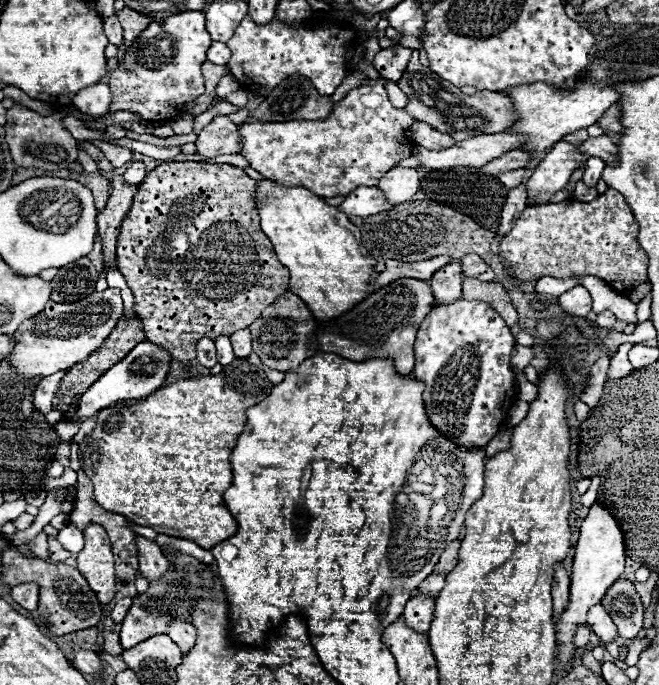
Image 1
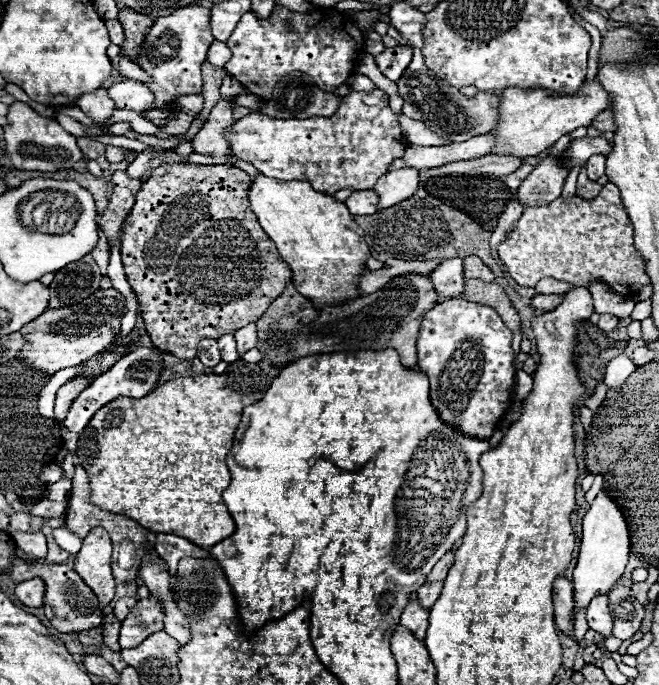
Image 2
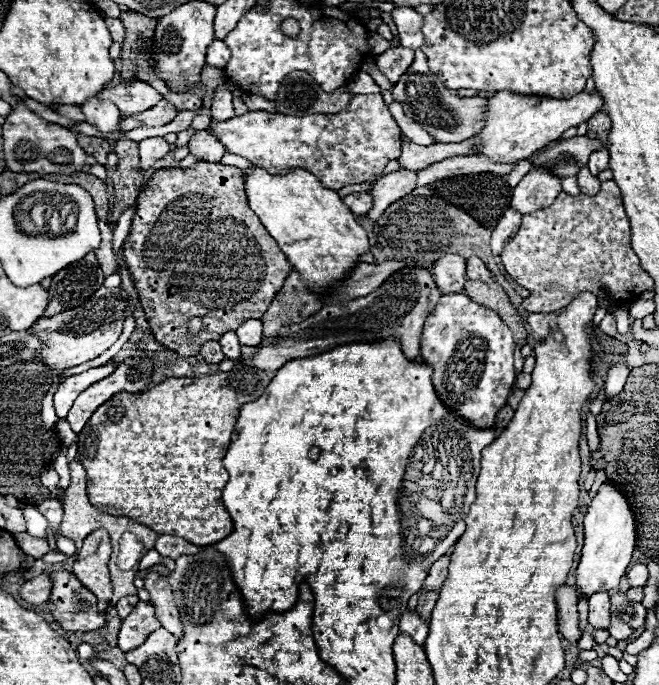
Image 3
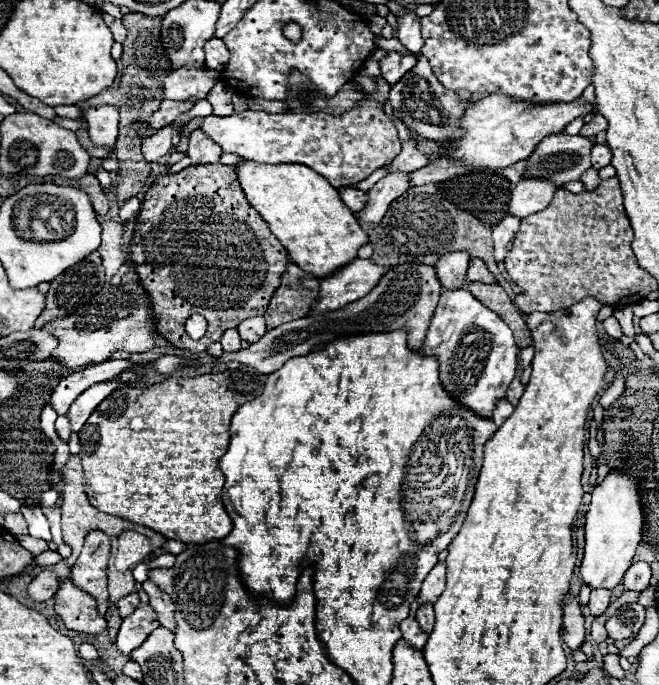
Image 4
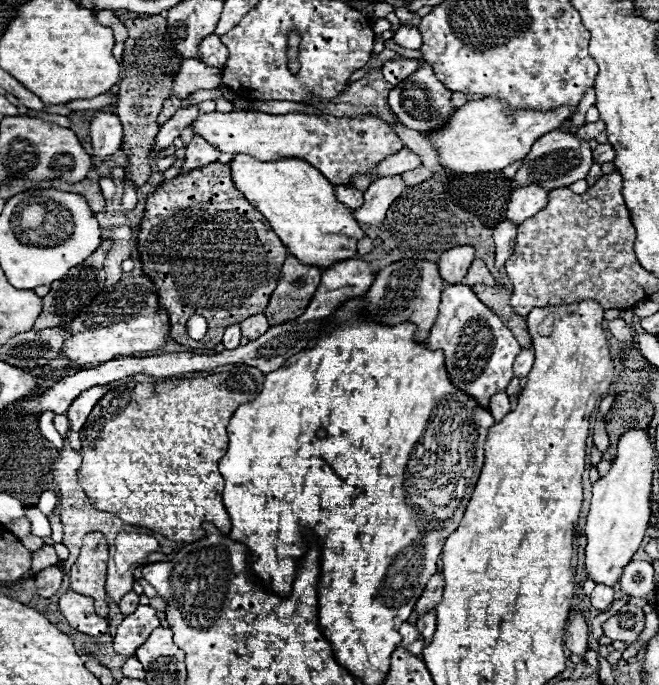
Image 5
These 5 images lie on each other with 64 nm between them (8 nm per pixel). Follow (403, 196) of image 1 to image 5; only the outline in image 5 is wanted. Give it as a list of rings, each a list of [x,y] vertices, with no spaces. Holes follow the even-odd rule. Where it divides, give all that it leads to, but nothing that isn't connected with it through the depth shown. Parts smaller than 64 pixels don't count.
[[[388,176],[372,182],[364,192],[364,204],[352,210],[356,222],[360,224],[380,224],[386,216],[390,204],[402,194],[404,182],[400,176]]]

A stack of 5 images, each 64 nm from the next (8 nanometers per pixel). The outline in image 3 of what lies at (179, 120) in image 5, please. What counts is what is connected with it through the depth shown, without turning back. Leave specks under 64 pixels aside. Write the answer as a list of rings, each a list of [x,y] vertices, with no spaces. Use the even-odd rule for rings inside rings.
[[[164,136],[146,138],[140,142],[140,168],[146,170],[154,166],[156,160],[164,158],[170,152],[170,144],[164,140]]]

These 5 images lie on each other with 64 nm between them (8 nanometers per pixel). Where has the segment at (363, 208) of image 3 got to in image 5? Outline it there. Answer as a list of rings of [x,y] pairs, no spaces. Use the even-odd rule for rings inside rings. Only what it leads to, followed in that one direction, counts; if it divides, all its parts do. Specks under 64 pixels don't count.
[[[336,184],[336,186],[334,186],[334,194],[336,194],[336,198],[338,198],[344,206],[348,206],[348,208],[352,208],[352,210],[360,208],[360,204],[364,202],[364,200],[362,200],[362,192],[356,190],[356,188],[352,188],[352,186],[346,186],[346,184]]]

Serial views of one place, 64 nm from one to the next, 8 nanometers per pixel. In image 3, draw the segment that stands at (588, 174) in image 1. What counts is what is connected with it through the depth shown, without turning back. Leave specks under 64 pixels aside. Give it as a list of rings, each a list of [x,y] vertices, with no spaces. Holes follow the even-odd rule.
[[[600,148],[596,152],[590,154],[590,162],[588,162],[588,168],[594,176],[598,176],[604,168],[608,168],[608,162],[610,162],[610,154],[606,148]]]

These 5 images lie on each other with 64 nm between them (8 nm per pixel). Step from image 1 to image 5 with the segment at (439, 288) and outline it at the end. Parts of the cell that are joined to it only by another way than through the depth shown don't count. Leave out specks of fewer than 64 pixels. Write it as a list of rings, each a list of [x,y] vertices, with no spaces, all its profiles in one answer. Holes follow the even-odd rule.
[[[454,246],[454,248],[446,250],[440,256],[440,260],[438,260],[442,278],[448,284],[452,284],[452,282],[464,282],[464,276],[468,272],[470,264],[474,262],[474,258],[476,258],[474,246]]]

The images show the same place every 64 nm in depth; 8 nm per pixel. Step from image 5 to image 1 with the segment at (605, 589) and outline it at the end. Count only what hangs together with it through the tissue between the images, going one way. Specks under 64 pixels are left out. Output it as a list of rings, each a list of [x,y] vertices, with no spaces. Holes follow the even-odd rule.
[[[596,604],[596,606],[592,606],[592,610],[588,610],[586,622],[588,622],[588,626],[592,628],[592,632],[594,632],[604,644],[608,644],[608,642],[612,642],[614,638],[618,638],[616,626],[614,626],[610,614],[604,610],[602,604]]]

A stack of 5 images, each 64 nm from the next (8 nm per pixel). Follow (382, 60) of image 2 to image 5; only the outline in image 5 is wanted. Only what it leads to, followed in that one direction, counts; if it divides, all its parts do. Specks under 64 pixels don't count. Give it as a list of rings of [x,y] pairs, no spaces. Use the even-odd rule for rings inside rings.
[[[390,60],[390,62],[384,62],[382,74],[386,82],[390,82],[392,86],[398,86],[404,78],[414,74],[418,68],[420,68],[418,60]]]

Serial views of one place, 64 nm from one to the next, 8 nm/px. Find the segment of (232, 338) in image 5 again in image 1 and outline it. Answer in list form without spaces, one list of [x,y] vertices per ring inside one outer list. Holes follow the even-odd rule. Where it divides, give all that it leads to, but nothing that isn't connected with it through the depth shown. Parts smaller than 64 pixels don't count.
[[[220,336],[214,340],[216,342],[216,352],[218,352],[218,362],[222,366],[230,364],[236,356],[234,356],[234,350],[232,350],[232,342],[230,342],[230,336]]]

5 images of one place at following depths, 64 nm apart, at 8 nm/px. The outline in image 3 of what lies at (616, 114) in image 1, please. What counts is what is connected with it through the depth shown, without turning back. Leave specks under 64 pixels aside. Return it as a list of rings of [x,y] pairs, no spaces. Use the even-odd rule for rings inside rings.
[[[598,112],[588,120],[588,132],[604,132],[604,130],[610,130],[610,118],[604,112]]]

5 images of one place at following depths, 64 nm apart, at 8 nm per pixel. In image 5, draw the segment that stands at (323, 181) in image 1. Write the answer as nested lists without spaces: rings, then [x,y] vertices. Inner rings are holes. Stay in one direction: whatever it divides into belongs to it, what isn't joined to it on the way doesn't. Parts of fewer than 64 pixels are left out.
[[[208,112],[200,114],[192,122],[194,134],[202,136],[210,146],[218,148],[220,152],[230,152],[230,154],[250,154],[254,158],[260,158],[264,162],[276,160],[276,158],[302,158],[316,166],[332,184],[350,184],[352,174],[360,174],[360,170],[372,170],[376,162],[382,162],[388,154],[396,154],[404,144],[392,130],[388,122],[384,122],[378,116],[330,116],[330,114],[284,114],[284,116],[274,116],[274,114],[264,114],[264,112]]]

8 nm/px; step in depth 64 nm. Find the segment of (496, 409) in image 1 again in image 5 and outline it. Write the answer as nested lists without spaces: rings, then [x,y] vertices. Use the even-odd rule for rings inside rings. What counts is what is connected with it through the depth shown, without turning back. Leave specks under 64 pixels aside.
[[[466,284],[446,286],[442,292],[440,314],[426,344],[430,350],[444,350],[446,370],[452,382],[476,398],[476,402],[482,402],[482,406],[488,406],[488,398],[492,398],[492,394],[506,390],[508,382],[514,378],[514,358],[522,350],[504,322],[488,310]]]

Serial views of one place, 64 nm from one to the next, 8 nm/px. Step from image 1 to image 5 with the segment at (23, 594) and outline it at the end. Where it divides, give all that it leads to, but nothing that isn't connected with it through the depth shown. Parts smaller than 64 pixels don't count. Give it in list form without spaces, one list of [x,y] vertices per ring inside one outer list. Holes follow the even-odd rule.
[[[50,566],[44,568],[40,574],[36,574],[36,586],[38,586],[38,594],[42,598],[50,598],[58,592],[58,588],[62,586],[62,570],[58,566]]]

